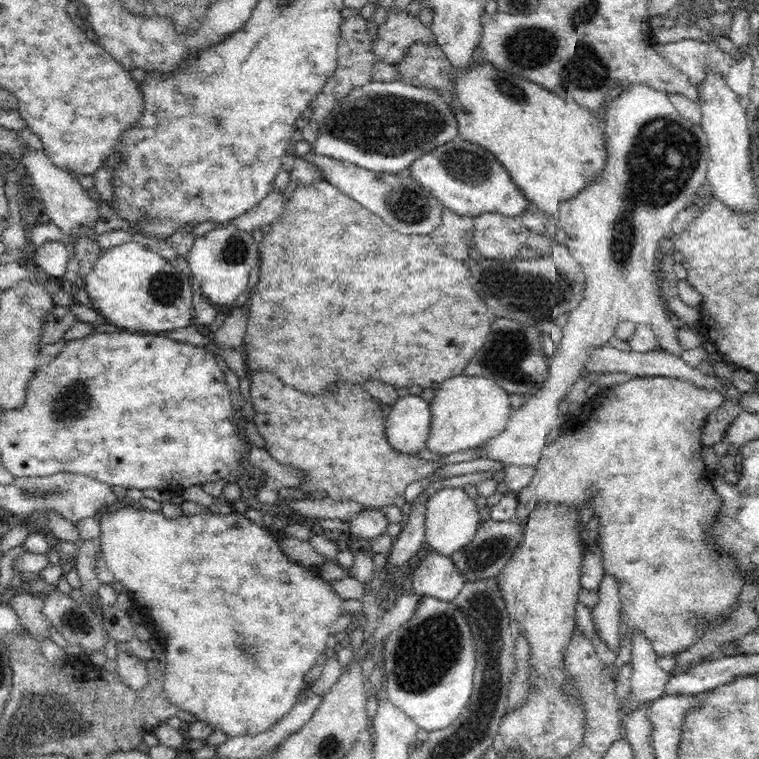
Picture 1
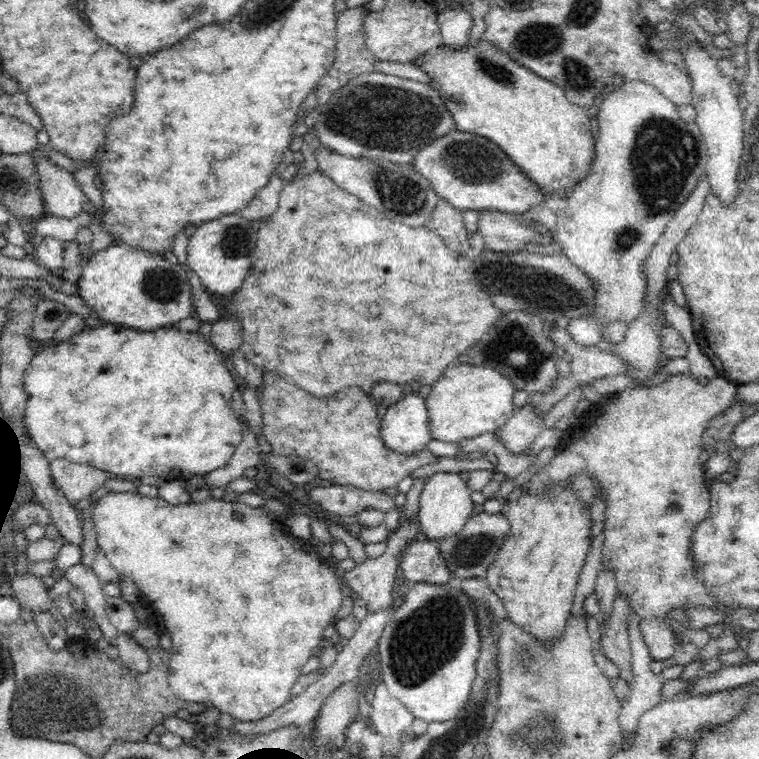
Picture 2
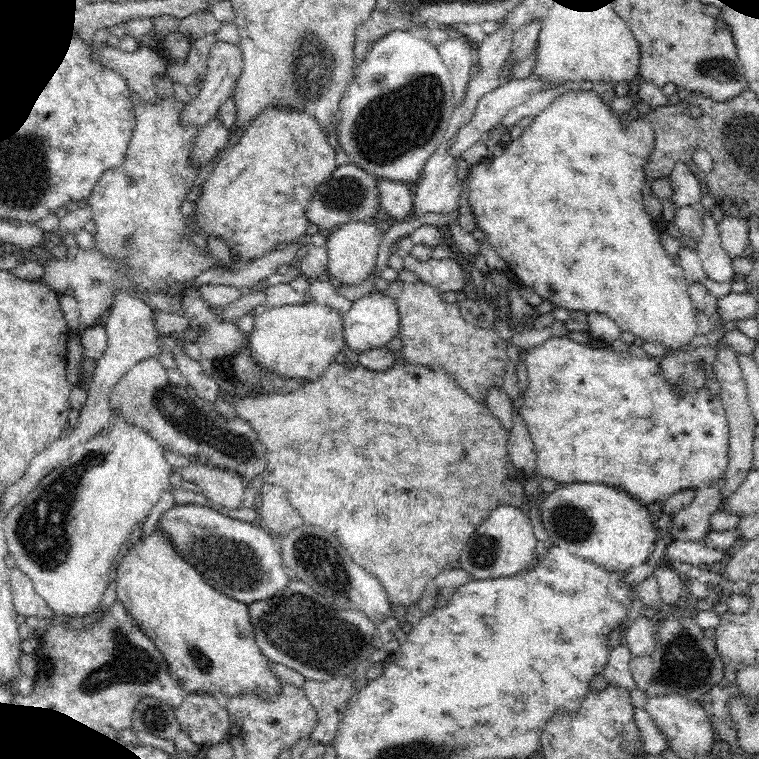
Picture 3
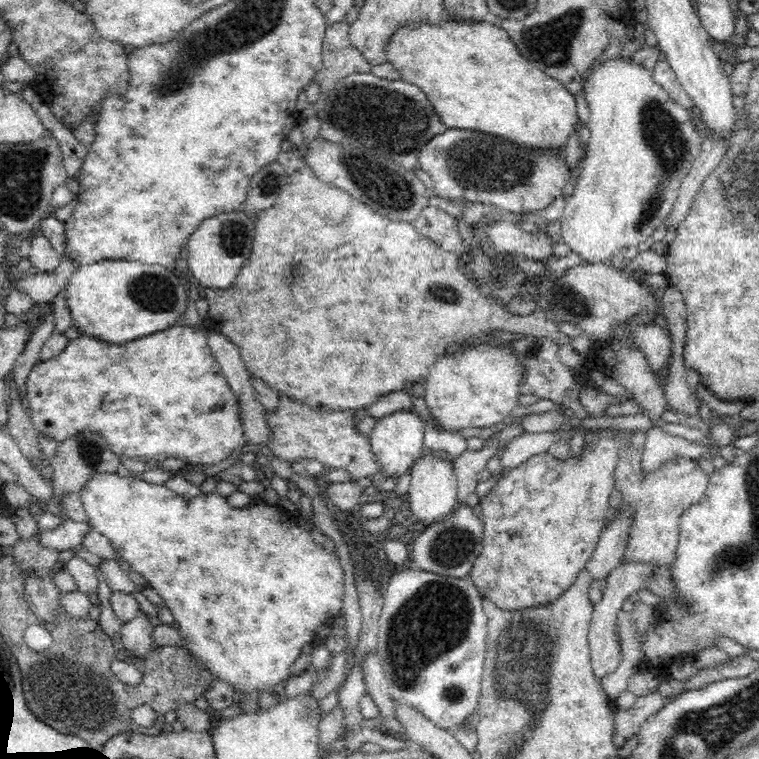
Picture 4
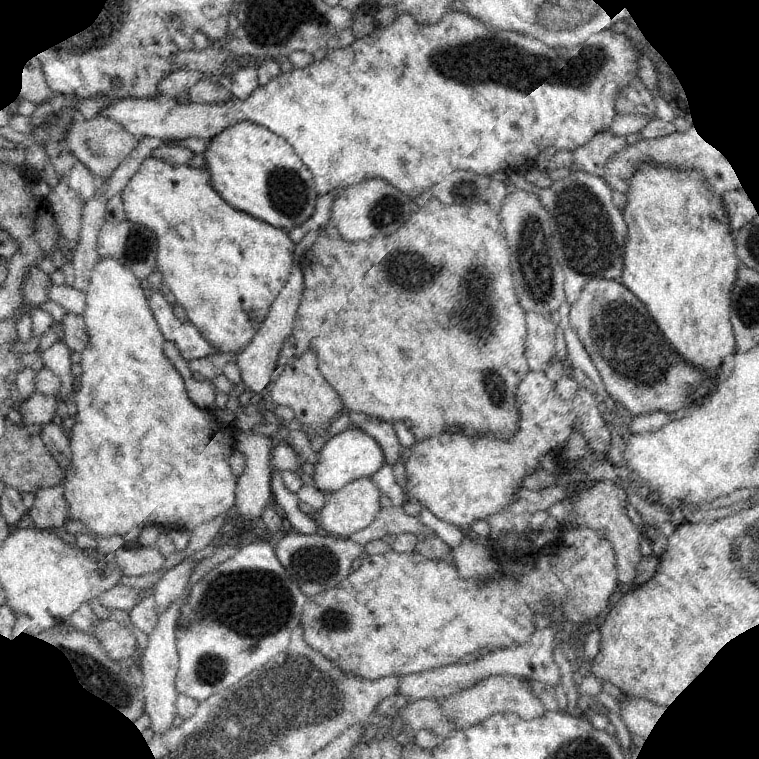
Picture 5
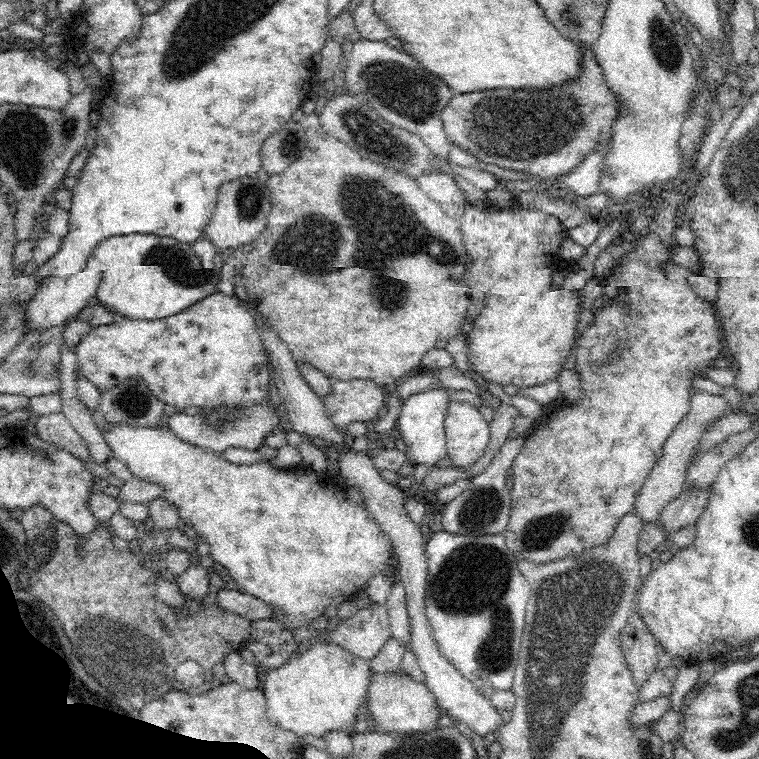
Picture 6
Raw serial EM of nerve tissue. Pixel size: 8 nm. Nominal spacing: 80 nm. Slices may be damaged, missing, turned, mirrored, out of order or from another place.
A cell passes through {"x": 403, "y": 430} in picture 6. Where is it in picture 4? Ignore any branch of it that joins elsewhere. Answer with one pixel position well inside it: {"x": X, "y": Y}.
{"x": 397, "y": 440}

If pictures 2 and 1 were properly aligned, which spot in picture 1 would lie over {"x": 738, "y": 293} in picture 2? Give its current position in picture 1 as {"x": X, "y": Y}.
{"x": 739, "y": 286}

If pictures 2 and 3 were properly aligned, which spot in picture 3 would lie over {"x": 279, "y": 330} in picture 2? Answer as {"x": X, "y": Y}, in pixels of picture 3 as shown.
{"x": 464, "y": 453}

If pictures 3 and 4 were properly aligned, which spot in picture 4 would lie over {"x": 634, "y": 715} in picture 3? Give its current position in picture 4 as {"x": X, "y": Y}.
{"x": 48, "y": 120}

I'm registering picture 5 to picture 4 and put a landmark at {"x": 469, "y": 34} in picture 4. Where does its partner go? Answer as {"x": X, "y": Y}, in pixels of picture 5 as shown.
{"x": 708, "y": 238}

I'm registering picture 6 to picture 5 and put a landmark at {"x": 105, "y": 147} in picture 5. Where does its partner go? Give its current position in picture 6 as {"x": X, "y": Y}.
{"x": 36, "y": 369}

